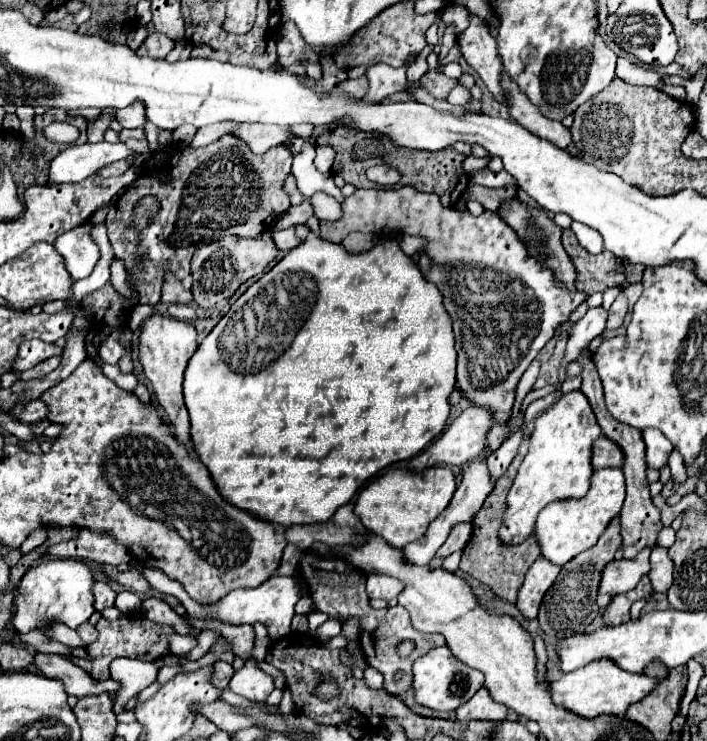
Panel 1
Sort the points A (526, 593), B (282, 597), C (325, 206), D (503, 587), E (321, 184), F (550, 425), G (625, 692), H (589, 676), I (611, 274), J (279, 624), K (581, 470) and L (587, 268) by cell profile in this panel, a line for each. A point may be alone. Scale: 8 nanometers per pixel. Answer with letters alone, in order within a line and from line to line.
A
B J
C
D
E
F K
G H
I L

